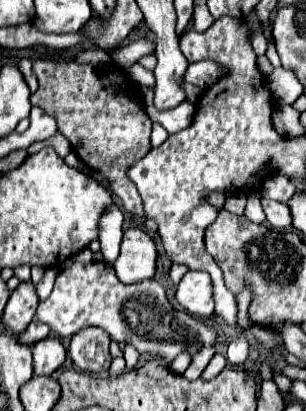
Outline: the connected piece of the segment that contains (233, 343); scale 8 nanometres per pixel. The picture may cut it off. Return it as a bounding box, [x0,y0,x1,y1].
[226,332,248,366]

